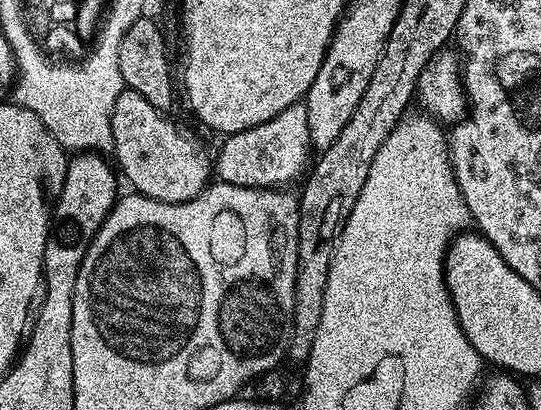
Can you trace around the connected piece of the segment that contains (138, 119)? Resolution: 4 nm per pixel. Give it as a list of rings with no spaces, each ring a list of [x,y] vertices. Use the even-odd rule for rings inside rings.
[[[123,90],[115,101],[115,109],[111,109],[111,137],[113,138],[112,154],[117,155],[116,166],[121,166],[120,174],[130,183],[132,190],[148,199],[164,203],[186,203],[201,194],[211,182],[211,155],[201,148],[199,140],[193,136],[185,136],[175,124],[160,115],[158,104],[147,101],[139,93]]]

